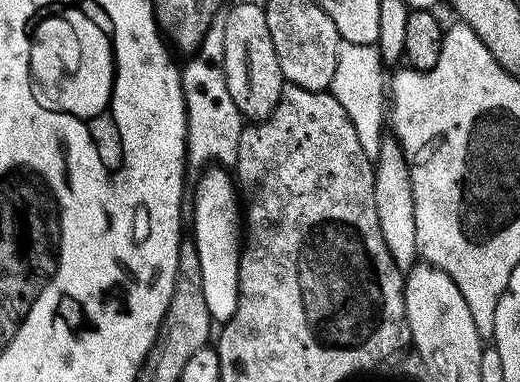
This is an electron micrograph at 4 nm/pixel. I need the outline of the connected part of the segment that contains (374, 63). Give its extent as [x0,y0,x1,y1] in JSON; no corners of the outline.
[330,42,385,157]

